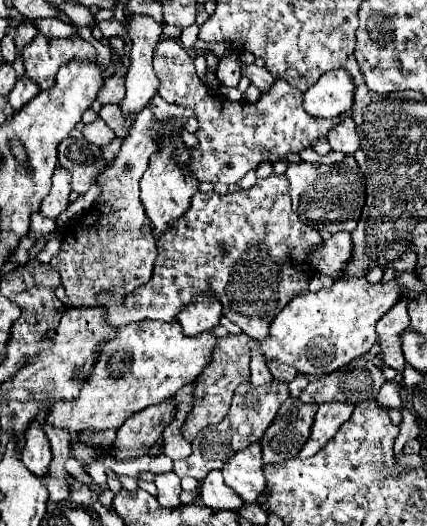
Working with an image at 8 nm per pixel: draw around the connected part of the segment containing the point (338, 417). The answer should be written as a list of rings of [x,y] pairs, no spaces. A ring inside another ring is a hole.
[[[323,403],[323,405],[319,405],[319,411],[317,411],[313,427],[311,427],[309,441],[301,449],[299,457],[315,455],[337,433],[339,425],[345,423],[345,419],[351,413],[353,413],[351,403]]]

